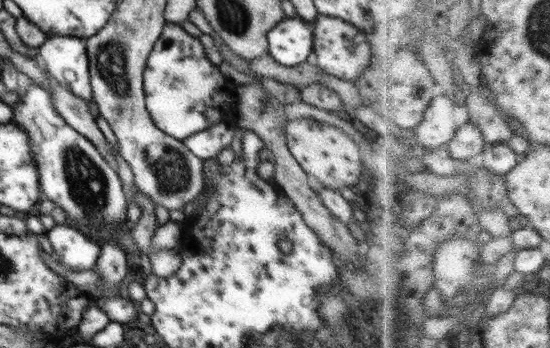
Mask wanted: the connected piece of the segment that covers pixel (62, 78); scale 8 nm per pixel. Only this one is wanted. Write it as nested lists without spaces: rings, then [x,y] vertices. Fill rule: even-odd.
[[[47,36],[37,48],[41,64],[63,87],[86,102],[94,95],[89,75],[86,39],[73,36]]]

